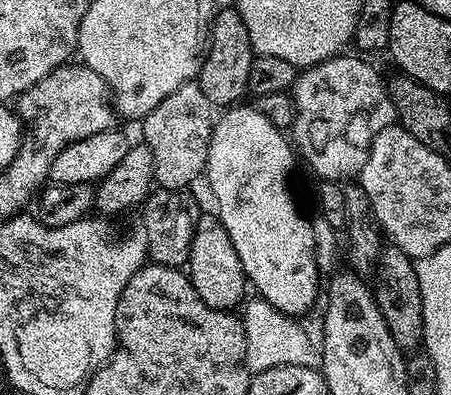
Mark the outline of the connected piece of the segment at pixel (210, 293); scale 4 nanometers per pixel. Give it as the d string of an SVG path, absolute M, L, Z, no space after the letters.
M216 214L204 215L196 220L193 229L187 274L195 285L195 293L203 297L206 305L216 311L233 311L236 303L238 306L247 295L245 270L239 261L239 253L235 253L235 245L231 245L231 233L227 233Z

